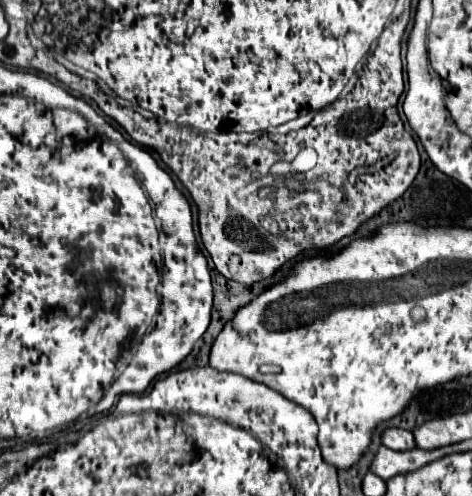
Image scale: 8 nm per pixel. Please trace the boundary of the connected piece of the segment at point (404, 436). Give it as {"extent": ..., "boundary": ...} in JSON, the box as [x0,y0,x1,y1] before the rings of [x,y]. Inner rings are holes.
{"extent":[380,427,414,451],"boundary":[[[396,427],[384,429],[382,435],[380,435],[380,439],[382,439],[384,447],[396,449],[396,451],[406,451],[406,449],[414,447],[414,437],[406,429],[396,429]]]}

